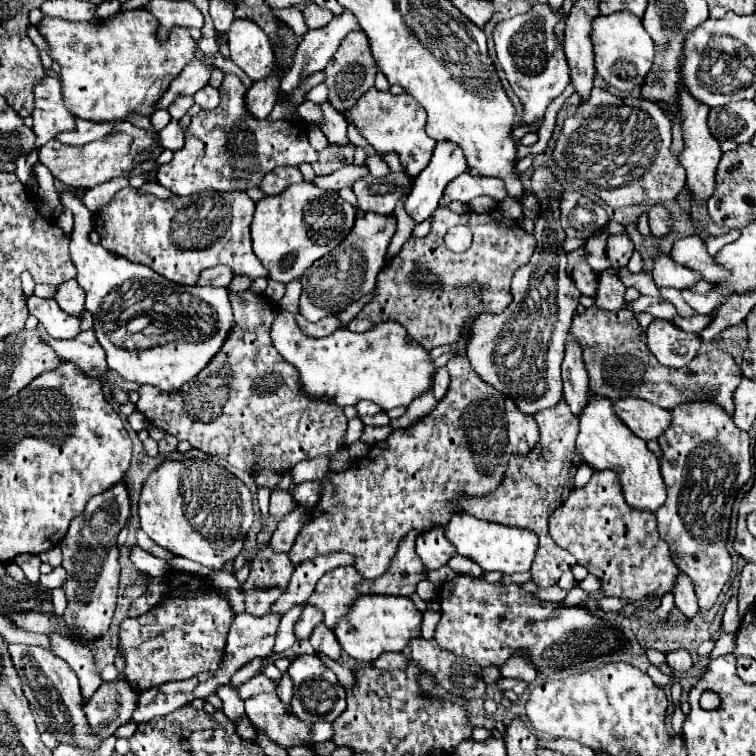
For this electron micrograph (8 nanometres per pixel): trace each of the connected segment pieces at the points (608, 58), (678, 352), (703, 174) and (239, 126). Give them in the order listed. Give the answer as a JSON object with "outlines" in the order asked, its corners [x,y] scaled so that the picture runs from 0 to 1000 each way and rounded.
{"outlines":[[[[810,17],[810,20],[794,20],[783,28],[780,54],[786,65],[786,89],[791,99],[810,115],[820,120],[836,120],[847,118],[852,99],[862,89],[865,78],[865,57],[854,38],[849,36],[849,28],[836,17]]],[[[865,422],[854,438],[854,456],[860,467],[881,485],[905,485],[926,462],[926,446],[899,438],[886,425]]],[[[899,118],[899,155],[905,155],[905,168],[902,168],[902,179],[907,187],[907,197],[899,205],[899,216],[910,229],[907,245],[913,247],[913,261],[921,269],[934,269],[944,253],[944,234],[947,234],[947,218],[955,208],[952,192],[950,187],[939,179],[939,171],[934,165],[937,157],[937,142],[931,142],[929,136],[923,136],[918,128],[913,128],[905,118]]],[[[299,99],[296,110],[291,115],[291,139],[283,147],[265,147],[262,155],[254,155],[249,171],[246,171],[246,189],[238,200],[230,202],[225,216],[217,216],[209,224],[209,239],[212,245],[222,247],[230,258],[251,258],[262,253],[328,253],[333,247],[341,247],[352,229],[357,229],[362,221],[370,218],[397,218],[397,216],[415,216],[421,210],[418,197],[407,189],[405,181],[405,163],[399,157],[392,160],[341,160],[328,152],[323,142],[323,123],[325,115],[317,110],[312,99]]]]}

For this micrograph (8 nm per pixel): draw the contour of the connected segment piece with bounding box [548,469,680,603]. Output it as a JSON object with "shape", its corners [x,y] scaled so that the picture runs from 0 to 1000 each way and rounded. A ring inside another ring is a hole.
{"shape":[[[786,623],[780,636],[759,647],[735,679],[725,687],[730,713],[749,729],[754,729],[765,747],[796,769],[802,790],[820,790],[828,798],[852,795],[857,790],[876,792],[894,774],[899,753],[892,747],[884,721],[873,713],[868,700],[868,684],[836,673],[823,655],[817,631],[812,623]]]}

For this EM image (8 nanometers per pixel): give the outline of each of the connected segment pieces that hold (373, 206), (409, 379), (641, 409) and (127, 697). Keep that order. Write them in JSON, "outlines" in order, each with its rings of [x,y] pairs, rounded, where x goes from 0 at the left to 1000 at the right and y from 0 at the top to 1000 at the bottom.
{"outlines":[[[[516,229],[513,234],[479,234],[466,245],[471,255],[471,279],[474,282],[519,282],[524,266],[542,250],[542,234],[537,229]]],[[[370,411],[360,430],[360,451],[368,467],[394,488],[394,509],[407,528],[434,528],[450,538],[479,528],[495,530],[508,544],[542,536],[558,522],[574,496],[574,480],[532,430],[511,425],[484,440],[450,435],[434,446],[410,446],[389,425],[386,414]]],[[[841,525],[812,528],[810,541],[820,557],[852,583],[870,581],[886,557],[886,544]]],[[[169,901],[135,903],[122,925],[111,933],[122,970],[135,978],[151,972],[159,959],[172,954],[180,938],[180,927],[183,917],[169,911]]]]}

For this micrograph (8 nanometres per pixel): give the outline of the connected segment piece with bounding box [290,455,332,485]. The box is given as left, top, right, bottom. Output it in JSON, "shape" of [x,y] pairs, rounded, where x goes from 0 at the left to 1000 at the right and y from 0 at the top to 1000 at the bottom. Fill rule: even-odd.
{"shape":[[[439,602],[434,604],[418,604],[413,610],[397,610],[397,615],[386,618],[386,639],[399,639],[399,636],[415,636],[415,634],[429,634],[429,626],[434,626]]]}

